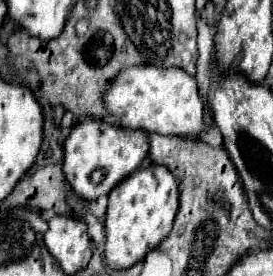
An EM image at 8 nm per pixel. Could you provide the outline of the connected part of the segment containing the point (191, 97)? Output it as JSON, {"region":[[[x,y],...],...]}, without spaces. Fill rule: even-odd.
{"region":[[[148,63],[124,67],[104,91],[102,103],[118,119],[122,129],[144,129],[148,133],[182,137],[200,135],[208,129],[208,123],[202,119],[204,109],[198,81],[180,67],[156,67]]]}

